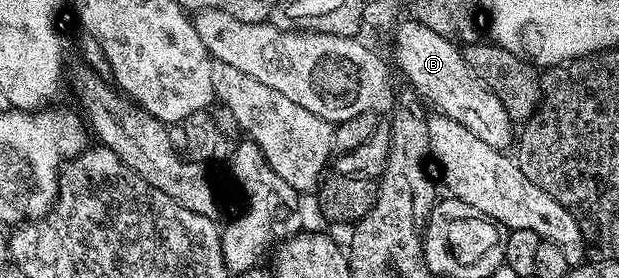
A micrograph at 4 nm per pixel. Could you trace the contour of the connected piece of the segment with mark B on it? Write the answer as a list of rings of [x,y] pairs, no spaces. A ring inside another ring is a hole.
[[[404,21],[393,30],[394,57],[398,60],[403,75],[410,80],[411,87],[420,96],[427,97],[438,108],[435,110],[441,116],[451,117],[456,123],[472,131],[476,139],[484,139],[484,143],[488,143],[493,149],[505,150],[505,145],[515,140],[515,126],[508,111],[504,111],[500,99],[496,99],[494,92],[470,70],[463,50],[455,42],[436,35],[436,31],[424,27],[418,21]]]

